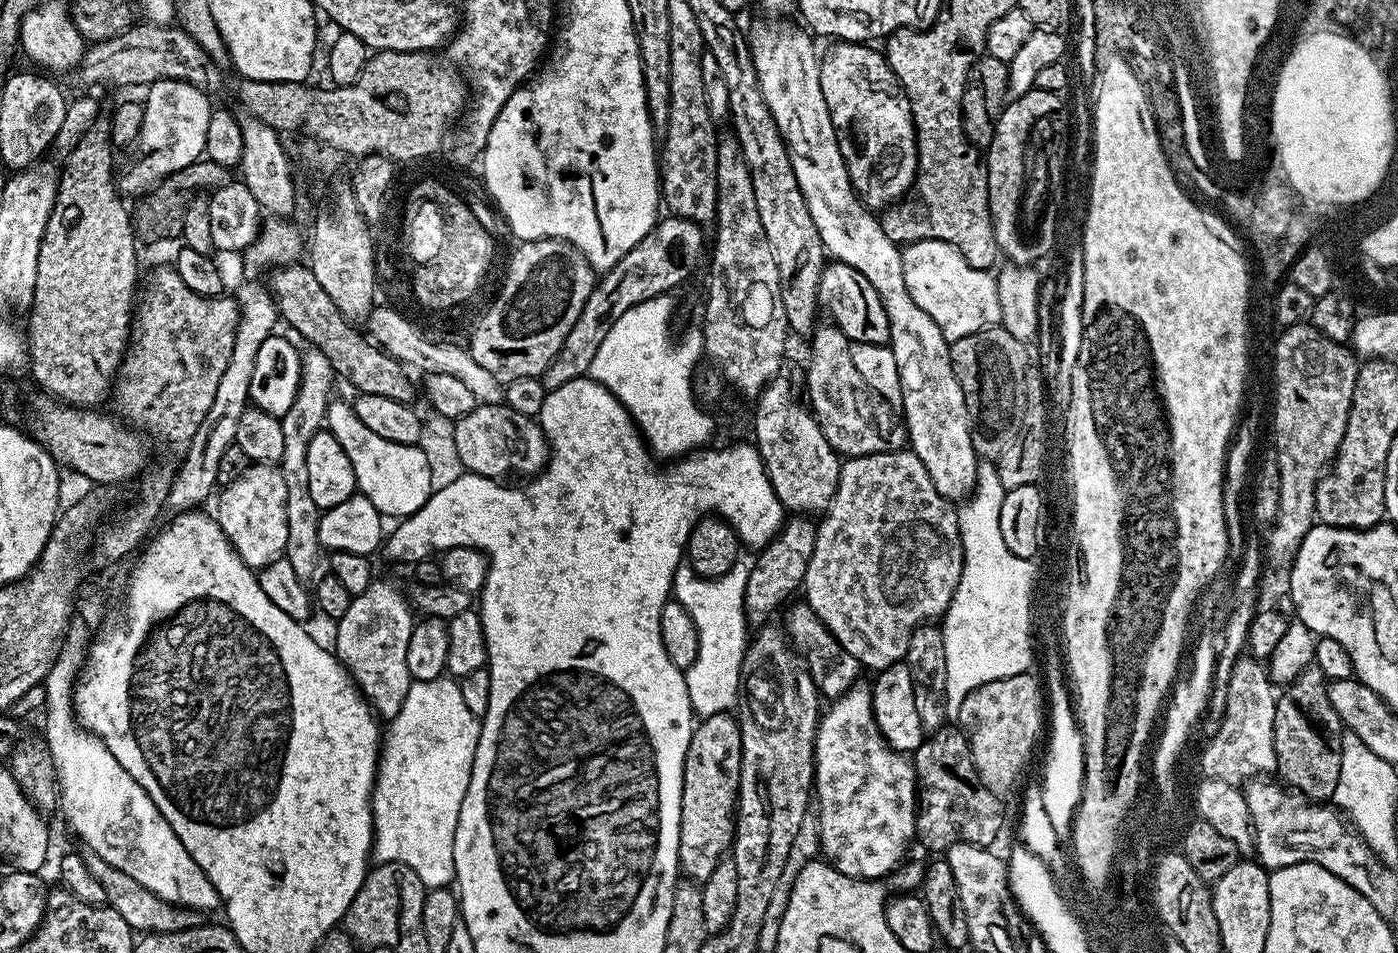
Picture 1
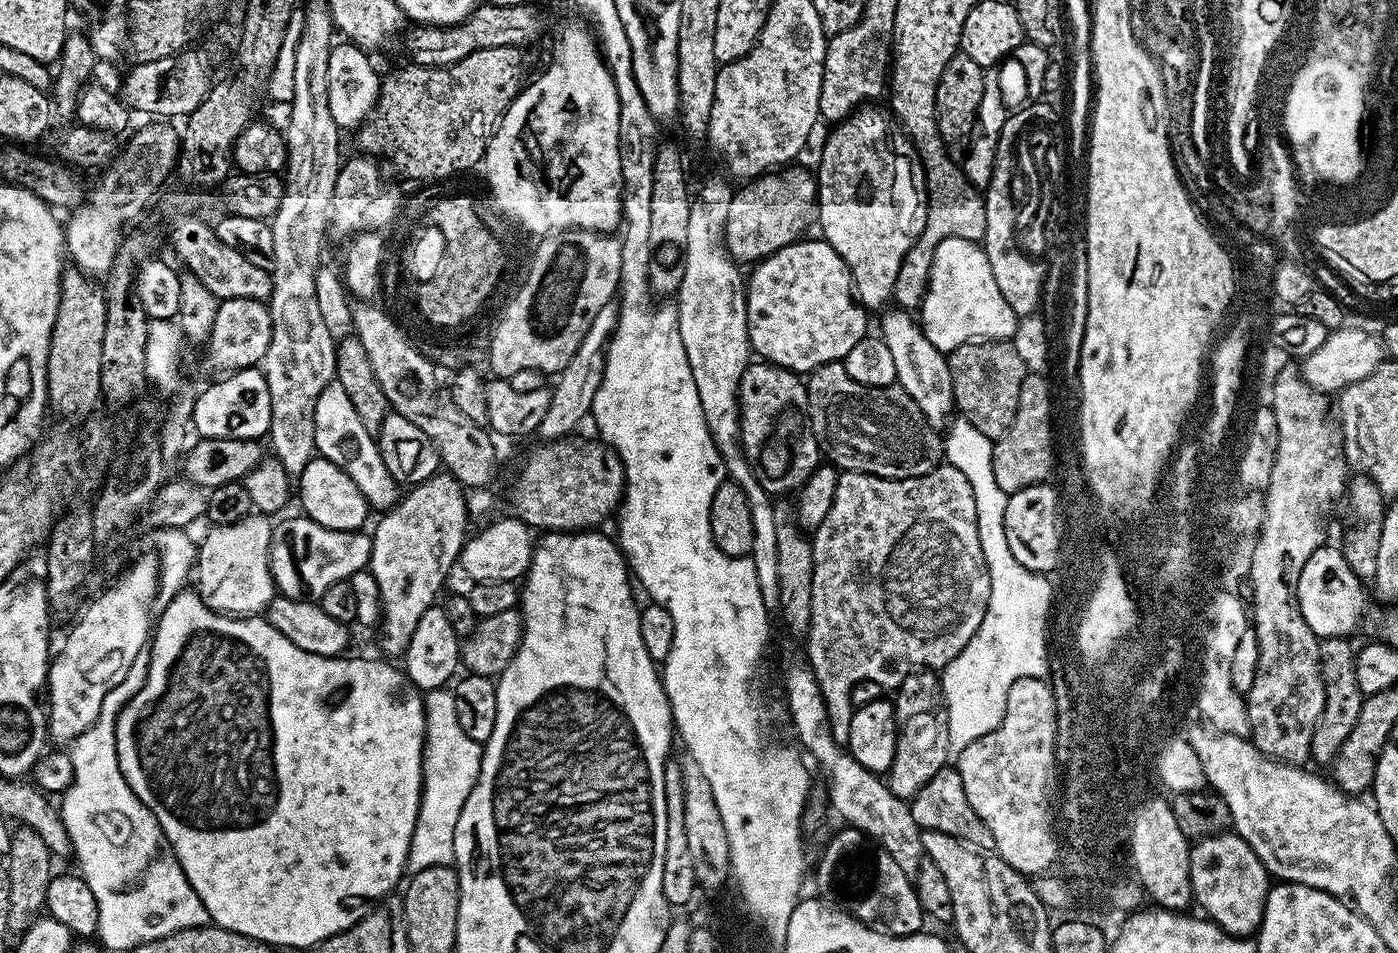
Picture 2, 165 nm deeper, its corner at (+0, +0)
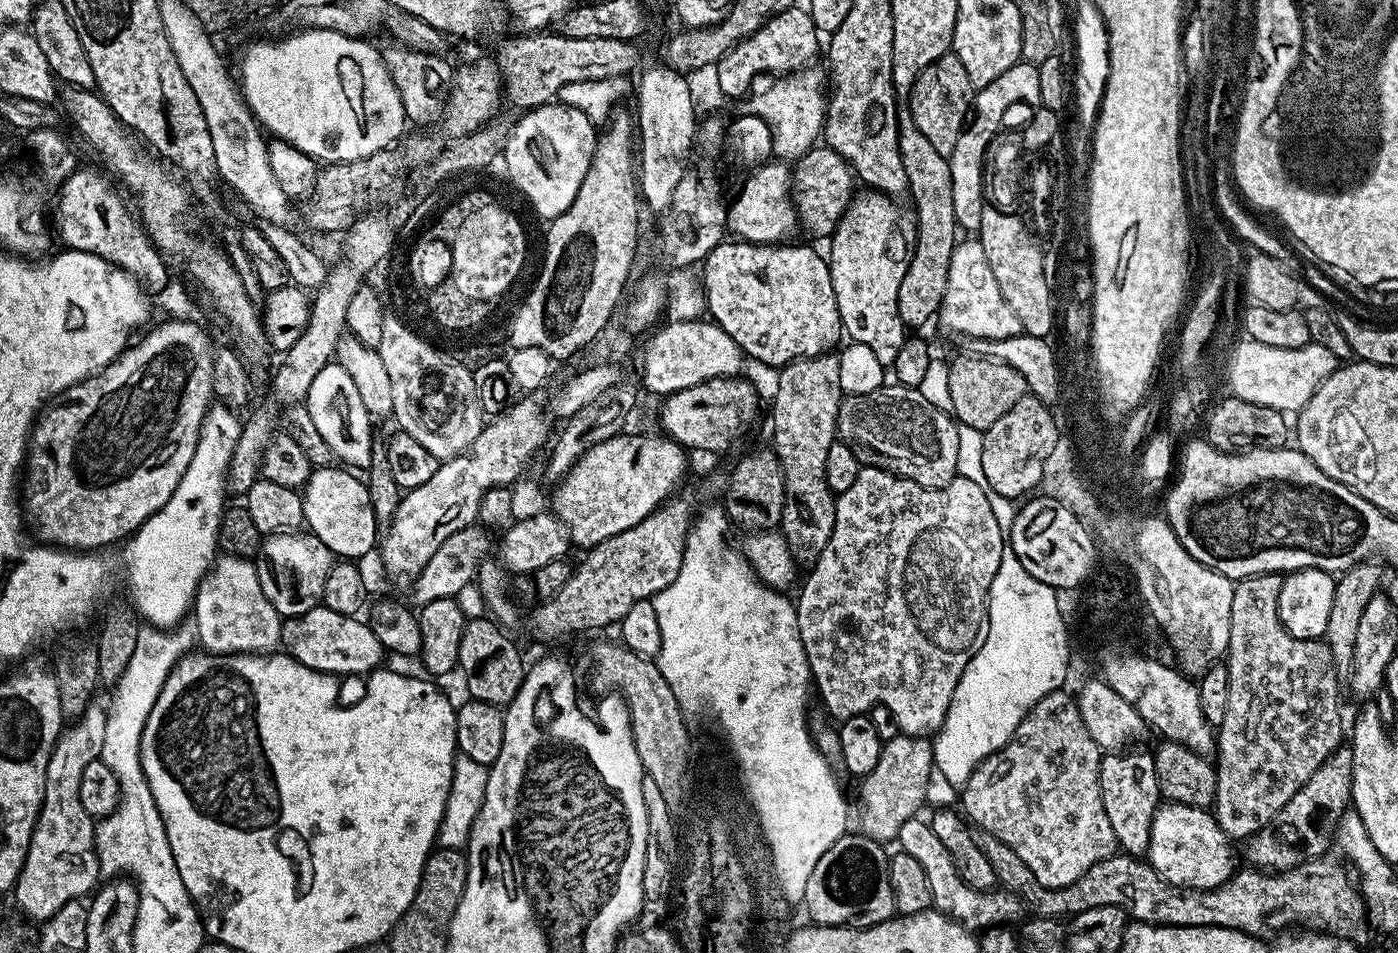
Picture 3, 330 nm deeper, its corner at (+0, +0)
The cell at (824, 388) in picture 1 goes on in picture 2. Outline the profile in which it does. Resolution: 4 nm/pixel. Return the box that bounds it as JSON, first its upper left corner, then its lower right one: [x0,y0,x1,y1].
[806,363,943,480]

